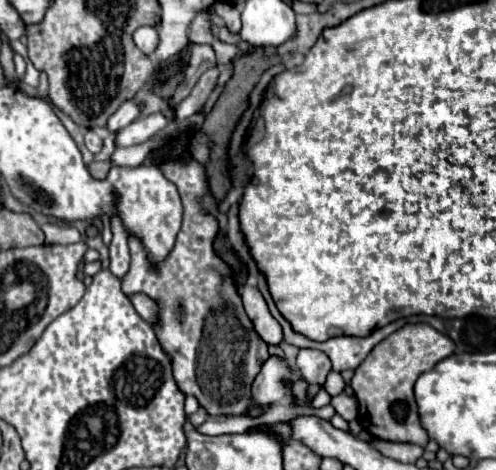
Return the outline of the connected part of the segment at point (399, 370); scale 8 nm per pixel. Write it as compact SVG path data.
M405 324L401 330L393 332L383 342L379 342L355 370L355 376L351 380L359 404L357 420L363 426L363 430L367 430L373 438L379 440L409 442L425 448L429 438L427 430L423 430L419 422L413 386L419 374L431 370L435 362L449 358L453 350L455 342L451 342L451 338L437 332L429 324Z

